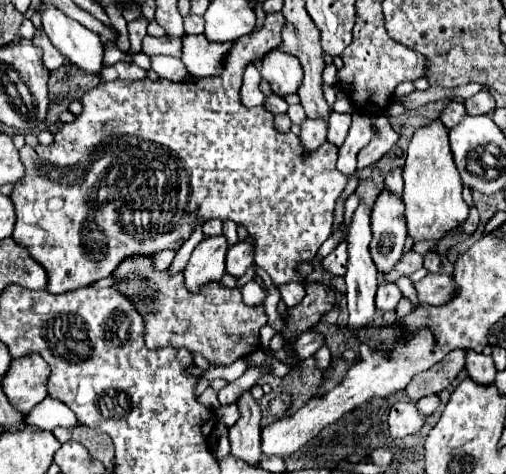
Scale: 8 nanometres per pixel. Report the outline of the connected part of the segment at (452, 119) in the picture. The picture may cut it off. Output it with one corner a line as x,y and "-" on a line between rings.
452,101
452,103
446,105
446,109
442,111
440,119
442,119
442,123
446,123
448,129
452,129
452,127
456,127
456,125
464,119
464,115
466,115
466,107
464,107
462,103
458,103
458,101

